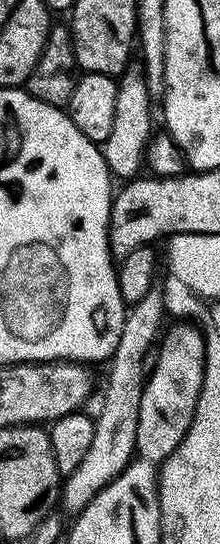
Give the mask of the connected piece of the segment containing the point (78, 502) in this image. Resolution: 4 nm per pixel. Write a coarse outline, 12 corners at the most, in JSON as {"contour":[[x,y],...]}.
{"contour":[[155,287],[126,310],[93,444],[61,485],[78,514],[135,456],[144,354],[164,328]]}

